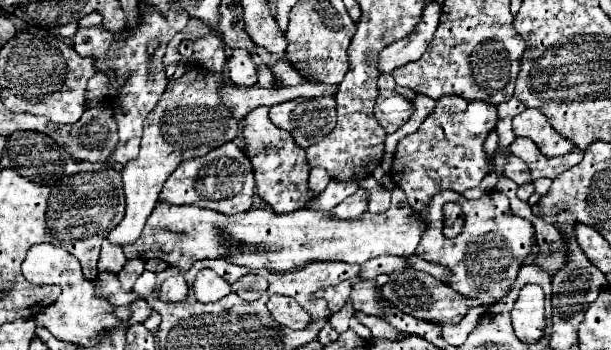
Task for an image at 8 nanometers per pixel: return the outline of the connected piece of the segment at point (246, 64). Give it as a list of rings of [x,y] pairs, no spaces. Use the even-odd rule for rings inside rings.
[[[233,49],[231,57],[227,59],[229,81],[237,87],[253,87],[257,83],[257,71],[251,61],[251,55],[243,49]]]

